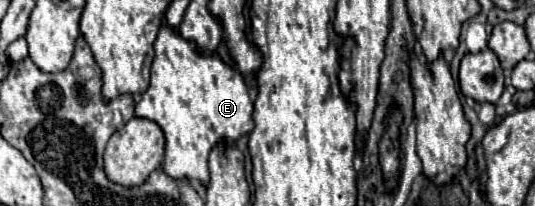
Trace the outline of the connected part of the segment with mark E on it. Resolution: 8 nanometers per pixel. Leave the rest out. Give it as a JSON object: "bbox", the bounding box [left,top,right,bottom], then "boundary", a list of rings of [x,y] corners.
{"bbox":[136,24,252,184],"boundary":[[[168,24],[160,26],[160,32],[154,40],[154,62],[150,70],[150,86],[148,90],[140,96],[136,104],[136,116],[154,120],[166,136],[166,154],[164,154],[164,164],[162,168],[166,174],[172,178],[196,178],[200,184],[208,184],[210,172],[208,172],[208,154],[212,146],[220,140],[236,142],[238,136],[248,134],[252,130],[252,100],[248,86],[244,82],[244,76],[222,62],[222,58],[216,52],[200,52],[198,46],[192,40],[184,40],[174,28]]]}

